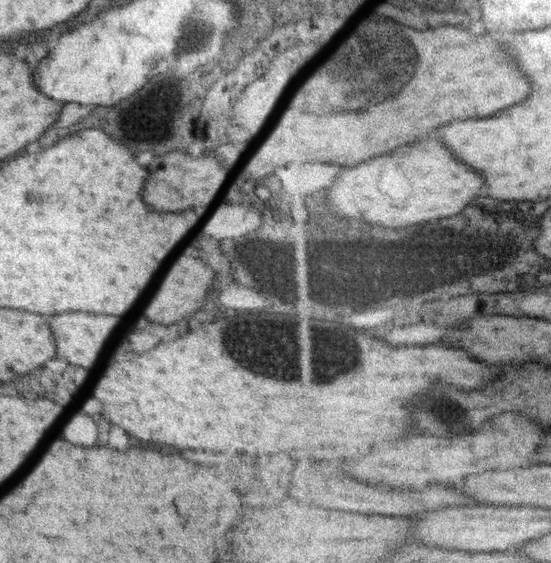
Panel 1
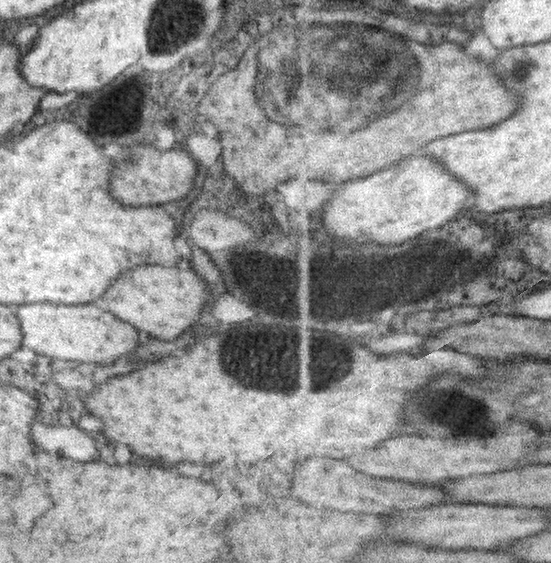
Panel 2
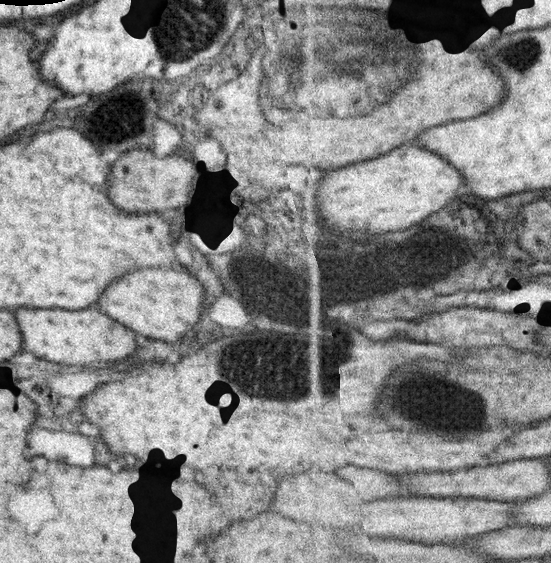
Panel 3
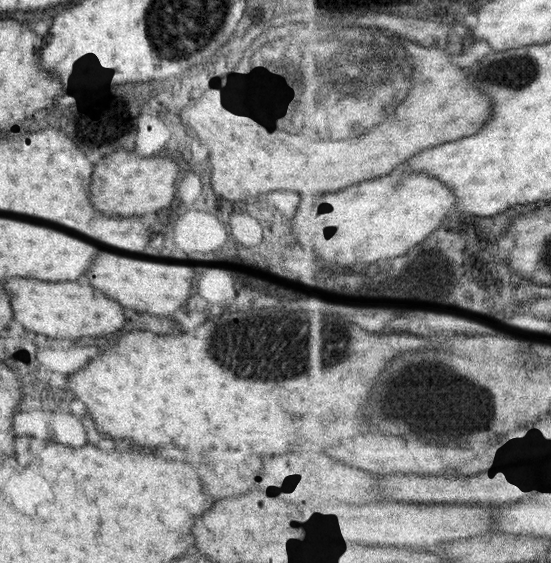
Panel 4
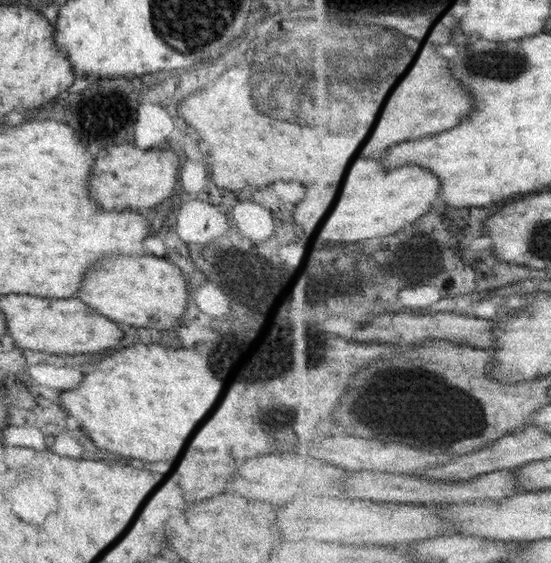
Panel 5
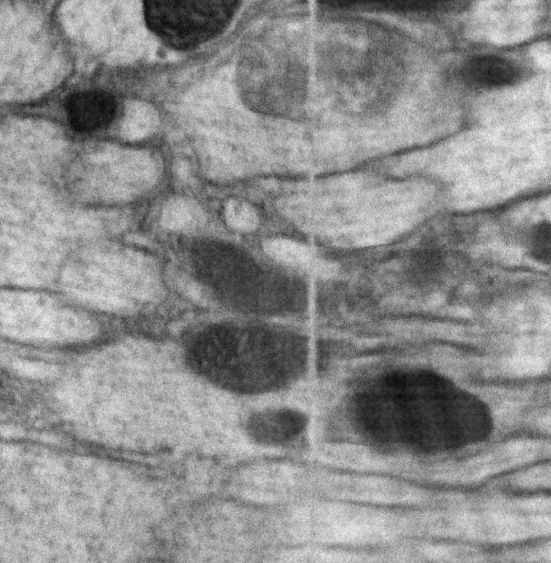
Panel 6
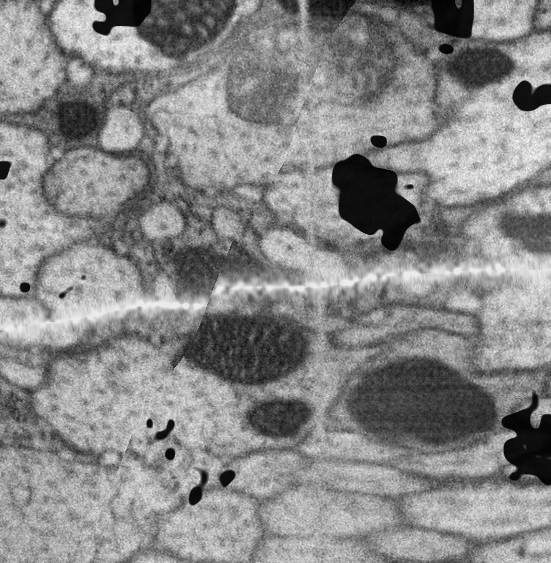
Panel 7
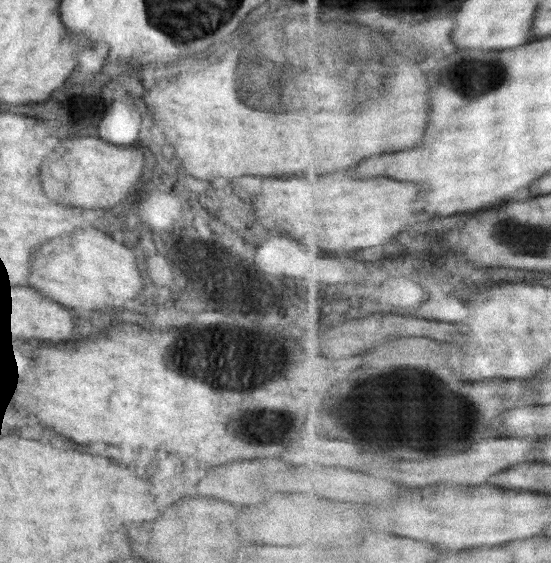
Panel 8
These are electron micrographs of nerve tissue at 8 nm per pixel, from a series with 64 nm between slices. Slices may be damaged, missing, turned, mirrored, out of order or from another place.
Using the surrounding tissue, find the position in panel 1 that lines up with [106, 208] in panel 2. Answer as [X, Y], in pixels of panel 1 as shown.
[127, 215]

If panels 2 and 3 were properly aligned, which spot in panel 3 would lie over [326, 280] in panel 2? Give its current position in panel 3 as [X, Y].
[330, 265]

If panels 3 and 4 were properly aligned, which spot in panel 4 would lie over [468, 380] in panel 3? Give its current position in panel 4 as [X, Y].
[475, 375]

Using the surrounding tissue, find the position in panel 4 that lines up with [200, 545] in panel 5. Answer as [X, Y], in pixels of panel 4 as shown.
[210, 542]

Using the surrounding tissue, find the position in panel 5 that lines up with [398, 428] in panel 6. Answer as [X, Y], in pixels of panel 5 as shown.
[390, 422]

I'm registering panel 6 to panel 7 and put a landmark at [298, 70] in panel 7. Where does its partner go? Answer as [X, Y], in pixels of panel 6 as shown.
[307, 61]

